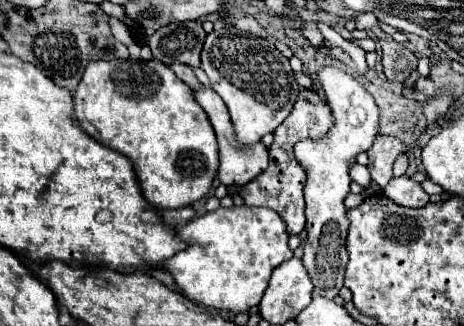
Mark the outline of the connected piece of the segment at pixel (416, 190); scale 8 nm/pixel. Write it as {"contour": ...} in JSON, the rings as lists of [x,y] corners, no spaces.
{"contour":[[[407,175],[393,177],[383,189],[383,195],[403,207],[425,207],[429,203],[429,195],[421,189],[419,183],[415,183]]]}

